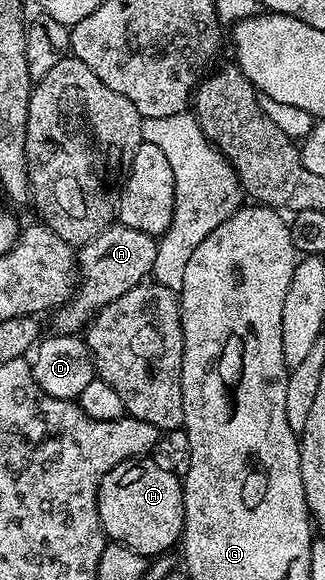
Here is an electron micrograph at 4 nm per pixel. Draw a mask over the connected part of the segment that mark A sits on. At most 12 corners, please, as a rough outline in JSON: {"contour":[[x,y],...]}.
{"contour":[[114,222],[76,253],[79,283],[52,313],[77,334],[155,266],[157,240]]}

